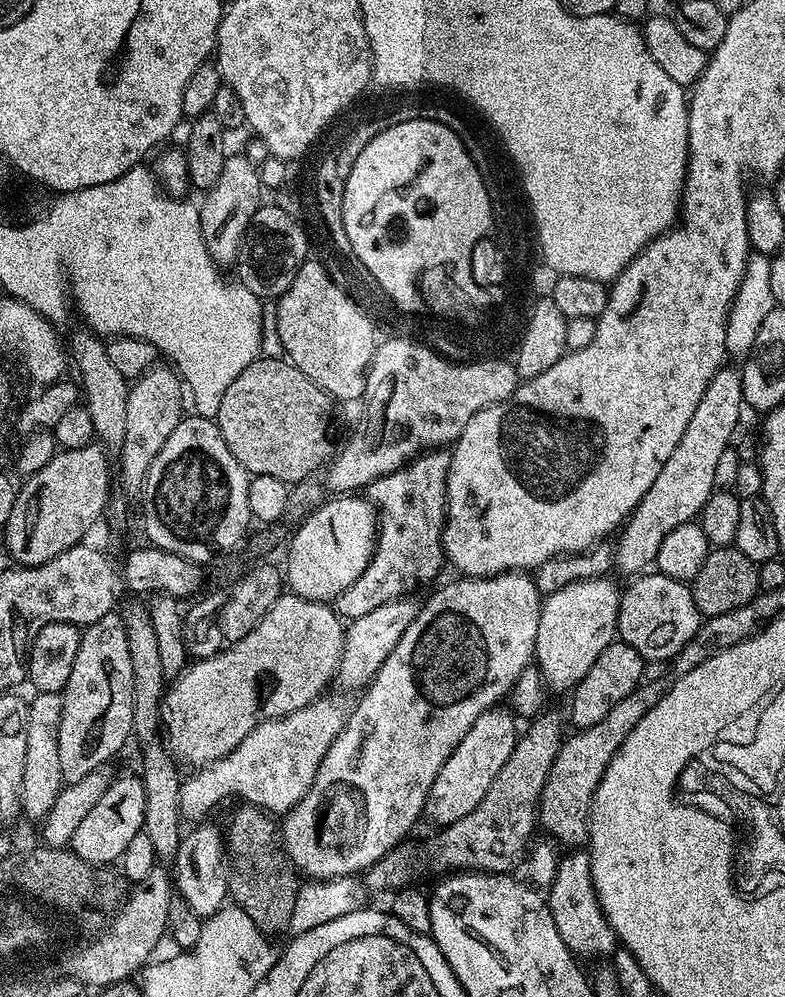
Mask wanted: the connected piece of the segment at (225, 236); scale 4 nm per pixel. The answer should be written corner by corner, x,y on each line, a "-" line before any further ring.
242,154
227,155
218,182
207,189
206,198
199,205
199,224
203,241
218,266
230,266
235,263
249,220
261,205
260,192
262,193
262,185
257,167

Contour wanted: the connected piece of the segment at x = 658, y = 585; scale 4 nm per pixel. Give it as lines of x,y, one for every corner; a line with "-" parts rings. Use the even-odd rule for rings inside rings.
655,570
635,577
629,584
632,585
628,589
625,587
620,594
616,627
619,639
634,646
645,661
671,661
694,638
702,623
691,587
685,581
663,576

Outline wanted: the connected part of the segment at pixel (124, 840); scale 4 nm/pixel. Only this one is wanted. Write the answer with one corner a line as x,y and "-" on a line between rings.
139,775
116,778
94,810
82,819
74,831
70,850
91,864
112,866
121,859
130,840
144,827
144,783

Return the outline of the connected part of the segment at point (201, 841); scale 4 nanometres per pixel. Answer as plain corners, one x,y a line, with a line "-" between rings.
197,823
193,827
196,829
181,839
174,863
175,891
189,904
190,910
201,918
213,916
217,910
225,907
229,899
226,836
221,825
219,828
216,824
208,823

